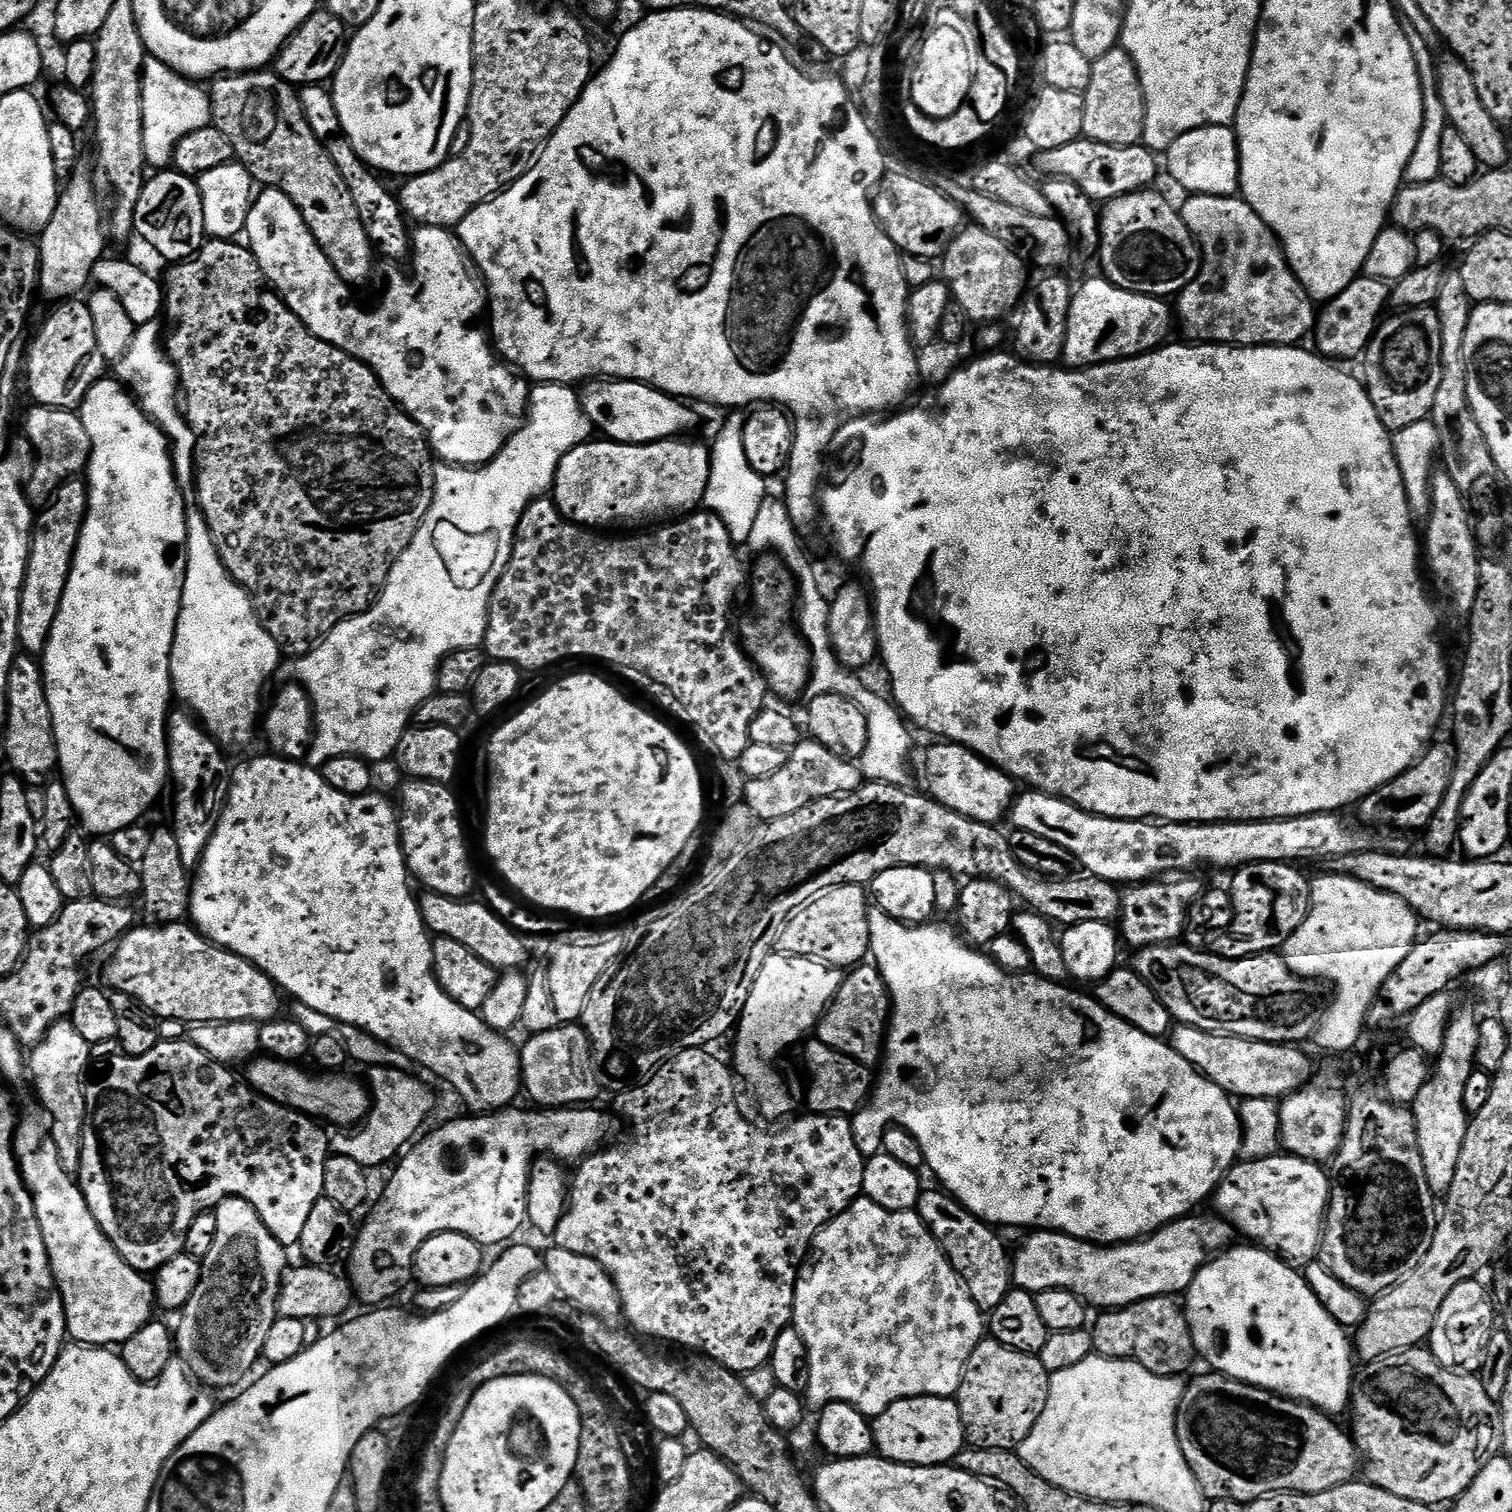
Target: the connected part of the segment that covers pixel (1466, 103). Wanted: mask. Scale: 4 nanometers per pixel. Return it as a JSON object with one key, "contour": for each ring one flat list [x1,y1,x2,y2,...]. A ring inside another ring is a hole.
{"contour":[[1445,54,1436,64,1436,92,1440,95,1440,104,1444,107,1447,123,1466,141,1466,146,1474,154,1477,165,1488,170,1505,167,1508,160,1508,140,1504,137,1505,129,1482,106,1482,97,1478,95,1478,86,1474,74,1456,56]]}

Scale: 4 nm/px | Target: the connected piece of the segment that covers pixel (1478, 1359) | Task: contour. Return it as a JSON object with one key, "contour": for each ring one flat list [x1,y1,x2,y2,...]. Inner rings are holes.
{"contour":[[1477,1278,1458,1282,1458,1286,1450,1290,1426,1341,1428,1351,1434,1354,1438,1363,1461,1374,1479,1373,1484,1351,1498,1324,1498,1309,1490,1295,1489,1285,1487,1288,1482,1281]]}

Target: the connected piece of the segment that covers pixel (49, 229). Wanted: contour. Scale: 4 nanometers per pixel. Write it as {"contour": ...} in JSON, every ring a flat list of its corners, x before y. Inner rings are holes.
{"contour":[[77,171,67,179,66,190,60,192,53,218,41,232,38,247,40,250,40,278,38,286,43,294,53,300,71,299,89,282,93,266,105,255,108,234,106,226,100,222,102,214,96,202,96,184,89,176]]}

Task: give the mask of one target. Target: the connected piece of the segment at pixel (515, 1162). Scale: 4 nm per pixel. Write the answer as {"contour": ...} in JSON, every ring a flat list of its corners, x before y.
{"contour":[[509,1106,499,1112,491,1114,468,1114,465,1120,452,1120,449,1124,444,1124,441,1128,433,1130,429,1136,421,1135,399,1157,400,1165,396,1168,396,1173,388,1180,388,1185,384,1188,384,1197,377,1202,376,1205,371,1205,372,1213,368,1216,368,1221,365,1224,359,1225,356,1233,356,1241,352,1247,352,1255,347,1257,346,1265,348,1264,347,1275,350,1277,350,1283,353,1293,357,1297,360,1296,368,1303,368,1306,380,1306,391,1296,396,1296,400,1292,400,1287,413,1275,412,1267,414,1266,414,1258,418,1254,418,1246,422,1246,422,1242,426,1242,426,1238,430,1238,439,1232,457,1232,458,1234,466,1234,466,1238,474,1238,474,1242,478,1242,482,1246,488,1244,500,1244,511,1241,516,1231,520,1227,525,1227,528,1219,528,1178,532,1175,532,1165,537,1158,548,1157,557,1162,565,1162,564,1160,573,1160,579,1162,585,1156,597,1151,605,1143,604,1139,608,1136,608,1120,602,1113,596,1109,596,1106,573,1106,570,1108,545,1108,543,1110,532,1110,536,1112,527,1112,521,1106]]}

